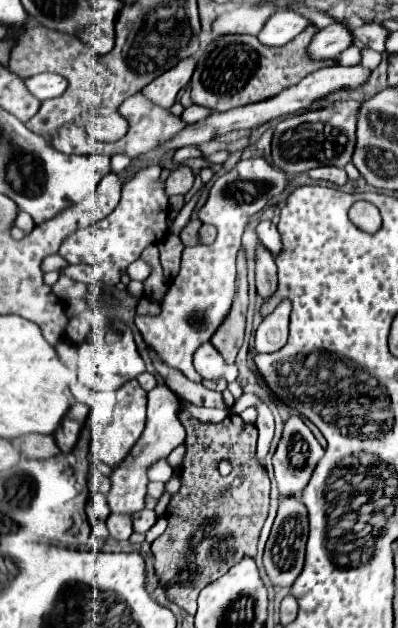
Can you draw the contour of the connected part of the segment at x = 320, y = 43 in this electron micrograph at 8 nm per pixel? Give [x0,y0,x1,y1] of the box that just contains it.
[308,24,354,58]

